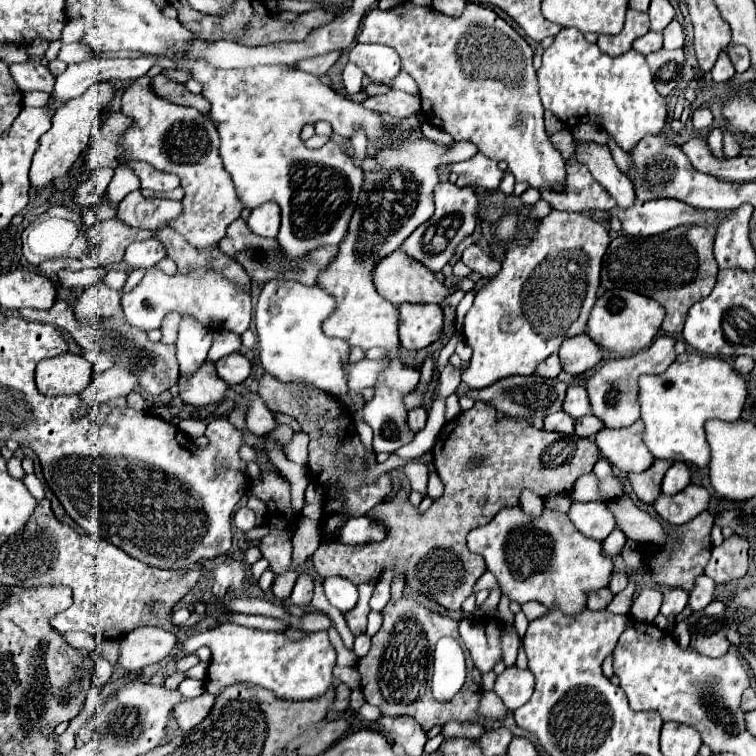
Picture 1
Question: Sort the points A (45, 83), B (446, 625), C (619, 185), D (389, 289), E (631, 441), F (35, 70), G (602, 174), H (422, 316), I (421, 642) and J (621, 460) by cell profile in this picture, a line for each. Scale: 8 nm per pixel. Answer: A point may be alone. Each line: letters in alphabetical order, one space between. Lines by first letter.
A F
B I
C G
D
E J
H

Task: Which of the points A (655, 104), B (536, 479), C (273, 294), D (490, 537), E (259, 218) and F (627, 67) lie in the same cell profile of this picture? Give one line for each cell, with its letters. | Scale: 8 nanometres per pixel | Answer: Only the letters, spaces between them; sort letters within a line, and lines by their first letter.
A F
B
C
D
E

